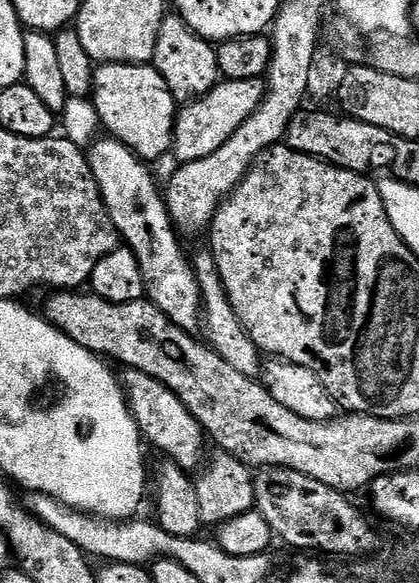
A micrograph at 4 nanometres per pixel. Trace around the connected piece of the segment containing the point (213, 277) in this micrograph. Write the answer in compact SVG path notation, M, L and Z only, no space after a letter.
M204 251L196 258L192 258L191 264L197 276L197 283L201 289L201 323L200 328L205 329L204 344L215 350L223 359L227 359L230 367L235 367L239 375L256 378L263 369L263 357L257 344L247 335L243 323L235 315L235 309L231 307L231 301L227 299L227 293L222 285L222 279L217 270L217 264L212 252Z

